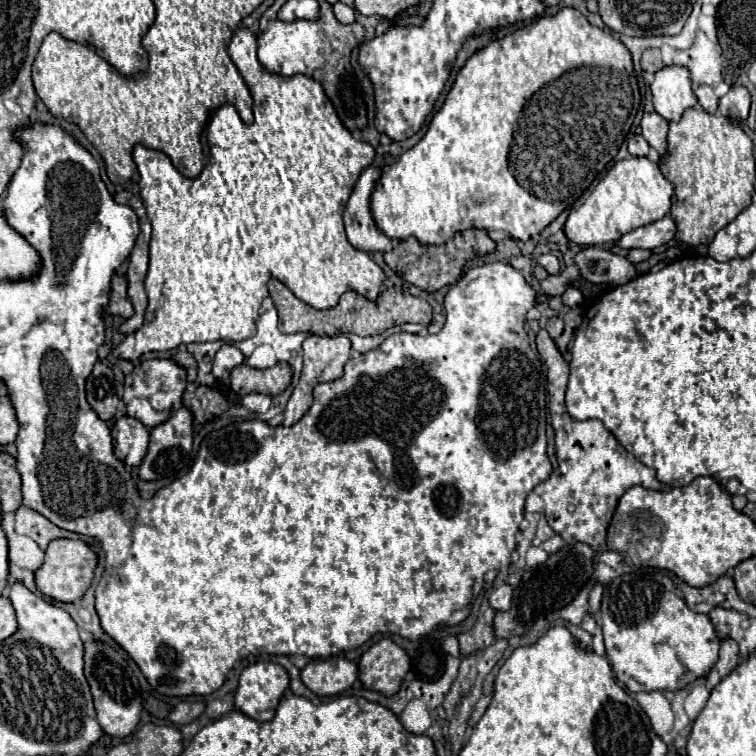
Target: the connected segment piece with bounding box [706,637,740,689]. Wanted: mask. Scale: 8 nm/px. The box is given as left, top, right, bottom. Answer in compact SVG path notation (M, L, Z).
M730 637L722 639L720 643L720 657L716 661L716 665L712 667L710 675L706 677L706 687L712 689L716 687L716 683L720 683L720 679L724 679L724 675L728 675L728 671L732 671L740 661L740 649L738 643Z

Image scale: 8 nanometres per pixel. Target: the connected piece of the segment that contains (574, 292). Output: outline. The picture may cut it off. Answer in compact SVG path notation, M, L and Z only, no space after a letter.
M568 287L568 289L562 293L562 303L564 303L566 307L578 307L578 305L582 303L582 299L584 299L584 295L582 295L582 291L580 291L578 287Z

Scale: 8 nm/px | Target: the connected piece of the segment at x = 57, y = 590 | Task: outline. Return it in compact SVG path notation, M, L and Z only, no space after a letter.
M54 539L46 549L42 567L34 573L36 589L42 595L52 597L54 601L72 603L72 601L80 599L84 595L84 591L90 587L92 577L94 577L94 567L96 567L96 555L86 543L74 541L74 539Z

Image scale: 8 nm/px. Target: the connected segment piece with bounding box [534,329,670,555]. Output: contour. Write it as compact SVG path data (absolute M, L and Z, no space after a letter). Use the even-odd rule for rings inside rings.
M540 329L540 333L536 335L536 347L548 367L550 415L552 415L552 427L556 433L558 471L550 473L546 481L536 485L534 493L538 493L544 499L544 515L548 525L566 543L570 545L588 543L600 555L608 551L606 531L616 511L616 503L620 501L620 495L624 495L624 491L628 491L634 485L654 489L654 491L670 489L670 487L662 485L656 479L656 471L652 467L646 467L630 451L626 451L616 441L616 437L604 427L604 423L600 423L600 419L596 421L570 419L564 407L564 391L568 385L568 373L570 373L568 363L562 359L560 351L556 349L546 329Z

